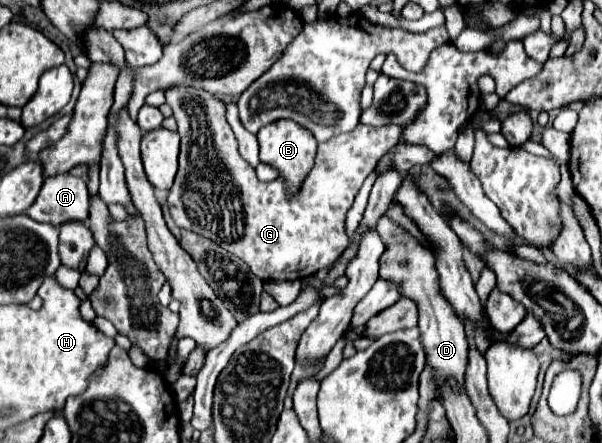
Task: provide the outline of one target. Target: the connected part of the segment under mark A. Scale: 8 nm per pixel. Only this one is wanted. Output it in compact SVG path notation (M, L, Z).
M60 173L44 179L40 195L30 205L28 215L40 223L50 223L56 227L72 219L86 221L88 201L86 183L70 173Z

